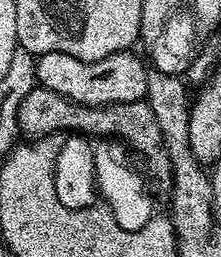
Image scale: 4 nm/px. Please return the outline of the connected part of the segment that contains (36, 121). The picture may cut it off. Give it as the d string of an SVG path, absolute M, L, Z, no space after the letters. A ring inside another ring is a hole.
M34 87L28 94L20 100L20 106L16 108L16 124L21 134L25 133L25 138L39 139L49 135L64 135L69 131L75 131L80 135L87 135L92 139L113 139L121 137L138 156L144 160L144 165L148 168L150 179L150 189L153 194L160 193L169 188L172 184L172 168L170 167L170 155L166 143L162 139L162 127L158 127L158 119L154 111L150 111L147 100L135 101L134 103L118 103L116 105L106 105L103 107L89 107L79 105L77 101L71 101L69 97L58 95L58 91L50 91L43 87Z

